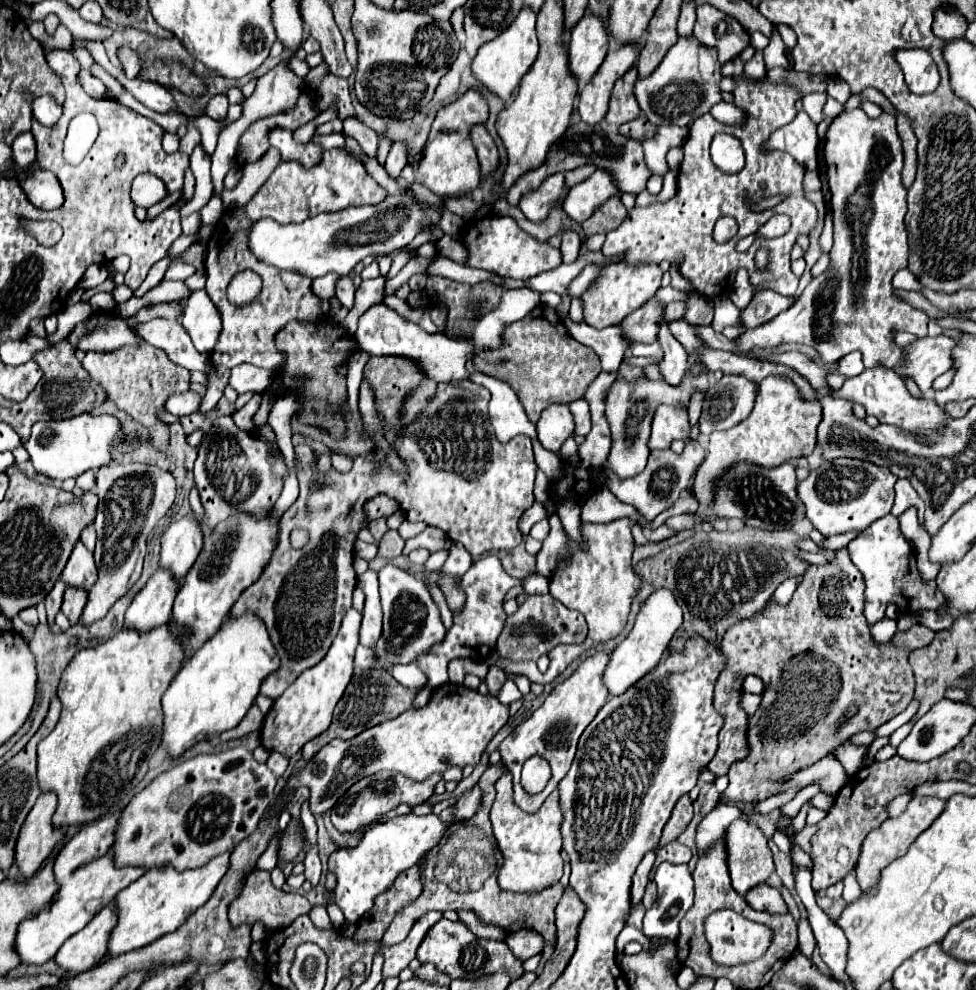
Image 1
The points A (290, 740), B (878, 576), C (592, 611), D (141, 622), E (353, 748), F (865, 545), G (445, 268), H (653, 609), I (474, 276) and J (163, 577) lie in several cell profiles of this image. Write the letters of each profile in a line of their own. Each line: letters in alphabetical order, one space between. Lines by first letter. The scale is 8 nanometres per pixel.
A
B F
C
D J
E
G I
H

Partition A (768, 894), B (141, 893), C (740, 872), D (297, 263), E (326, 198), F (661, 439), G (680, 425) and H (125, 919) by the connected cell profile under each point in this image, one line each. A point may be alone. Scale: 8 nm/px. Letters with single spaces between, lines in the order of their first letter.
A
B H
C
D
E
F G

